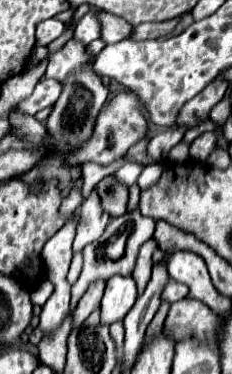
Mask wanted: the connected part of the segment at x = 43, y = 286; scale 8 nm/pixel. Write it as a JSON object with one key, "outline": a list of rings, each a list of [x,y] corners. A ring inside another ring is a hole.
{"outline":[[[44,279],[43,281],[41,281],[41,283],[39,283],[39,285],[37,285],[37,287],[35,287],[35,289],[33,289],[33,291],[31,291],[30,297],[32,303],[34,305],[39,305],[40,307],[42,307],[51,296],[53,291],[53,284],[49,280]]]}

